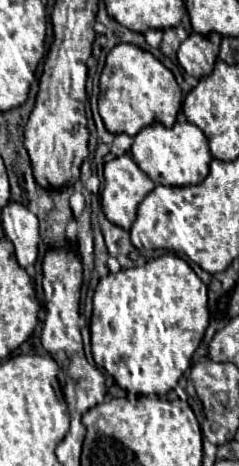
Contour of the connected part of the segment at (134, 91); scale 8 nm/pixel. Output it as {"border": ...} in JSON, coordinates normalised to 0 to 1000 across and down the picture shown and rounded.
{"border":[[[494,94],[469,103],[418,159],[410,206],[410,236],[452,283],[569,292],[594,275],[636,266],[720,275],[753,227],[762,193],[728,172],[728,159],[669,129],[653,129],[628,112],[603,112],[544,94]]]}

